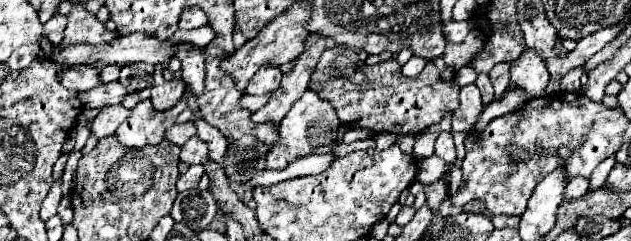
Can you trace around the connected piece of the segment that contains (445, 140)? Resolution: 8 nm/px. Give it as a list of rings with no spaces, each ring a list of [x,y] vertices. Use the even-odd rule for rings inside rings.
[[[443,131],[435,143],[435,155],[445,159],[449,165],[455,163],[457,159],[457,153],[455,153],[455,141],[453,141],[453,133],[449,131]]]

